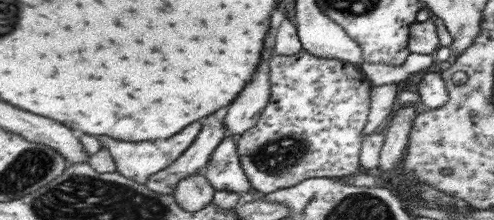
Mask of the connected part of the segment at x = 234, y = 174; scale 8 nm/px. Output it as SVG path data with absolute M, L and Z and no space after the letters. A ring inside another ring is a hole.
M226 136L213 152L204 174L216 191L233 191L243 195L249 194L252 188L246 170L242 167L237 137Z

